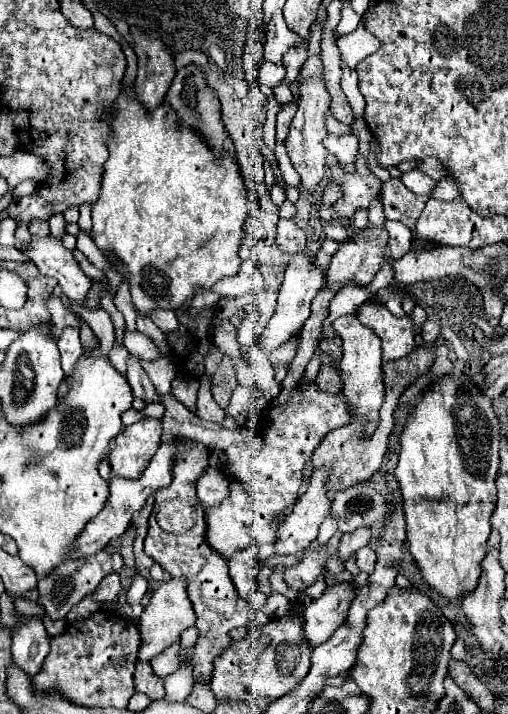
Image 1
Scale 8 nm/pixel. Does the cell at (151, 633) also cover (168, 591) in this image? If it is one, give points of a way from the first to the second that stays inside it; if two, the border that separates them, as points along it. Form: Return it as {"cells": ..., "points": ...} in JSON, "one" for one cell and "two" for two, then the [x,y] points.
{"cells":"one","points":[[159,610]]}

